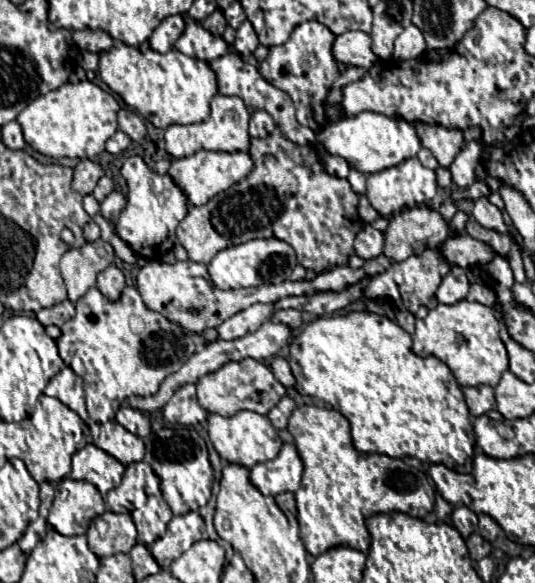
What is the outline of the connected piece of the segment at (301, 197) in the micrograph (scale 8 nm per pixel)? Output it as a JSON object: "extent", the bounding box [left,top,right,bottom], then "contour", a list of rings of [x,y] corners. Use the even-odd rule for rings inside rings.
{"extent":[177,128,363,274],"contour":[[[275,128],[273,134],[269,134],[265,140],[251,138],[249,148],[255,168],[253,172],[243,178],[241,182],[233,184],[229,190],[213,196],[203,206],[193,206],[187,216],[177,226],[177,240],[187,250],[189,260],[209,264],[213,256],[219,250],[225,250],[235,244],[249,242],[253,238],[279,238],[285,240],[293,250],[297,252],[297,260],[301,266],[315,270],[317,274],[345,266],[349,256],[353,256],[353,240],[357,232],[361,230],[363,222],[357,214],[357,194],[351,190],[347,180],[341,180],[337,176],[329,176],[321,164],[321,158],[313,146],[297,146],[291,140],[287,140],[279,128]]]}

